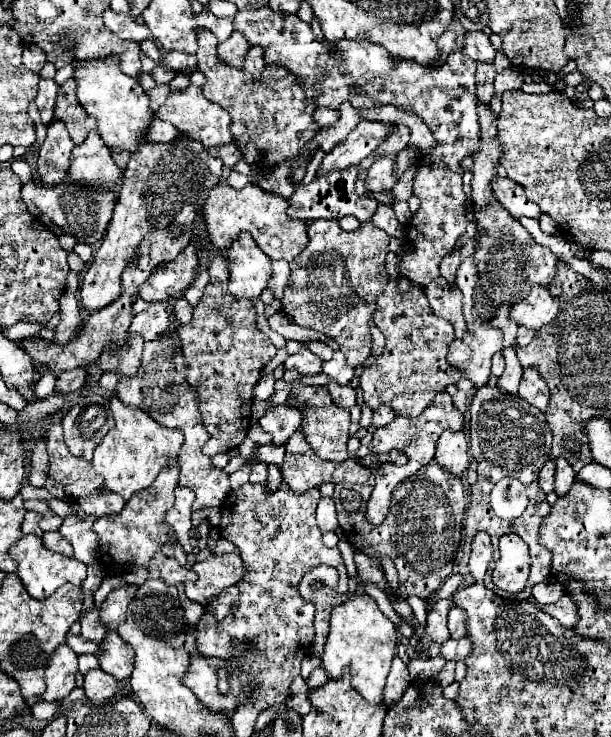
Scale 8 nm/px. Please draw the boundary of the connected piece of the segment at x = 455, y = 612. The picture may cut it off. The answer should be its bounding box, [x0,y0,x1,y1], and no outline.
[449,606,465,638]

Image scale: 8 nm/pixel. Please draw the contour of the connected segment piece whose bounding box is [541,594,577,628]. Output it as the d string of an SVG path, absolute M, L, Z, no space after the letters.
M565 594L561 600L557 600L555 604L549 604L549 606L543 606L541 608L545 614L553 616L555 620L559 620L561 626L565 628L573 628L575 626L575 620L577 620L577 608L575 608L575 602Z

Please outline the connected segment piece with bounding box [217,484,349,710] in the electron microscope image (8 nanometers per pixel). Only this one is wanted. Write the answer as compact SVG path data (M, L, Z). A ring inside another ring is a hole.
M243 484L241 488L231 490L221 506L219 532L225 540L233 542L241 550L245 574L243 574L243 580L239 580L239 584L237 584L239 600L231 606L231 612L227 612L223 624L219 624L219 630L225 630L231 636L231 640L235 640L235 646L239 652L239 656L225 660L225 664L217 672L219 674L219 692L221 694L229 692L231 684L229 684L227 674L235 672L235 670L247 674L251 678L251 688L255 688L255 694L251 694L249 698L241 698L237 702L237 706L247 700L247 702L253 702L255 706L259 706L261 710L265 710L269 706L283 702L289 696L289 686L291 686L293 678L299 674L301 660L311 652L311 642L315 636L315 630L313 630L315 606L305 602L297 590L303 574L319 564L333 566L333 568L337 568L337 572L341 576L341 586L347 592L349 574L345 570L341 552L339 552L339 548L327 548L323 544L321 530L315 520L315 508L317 508L319 498L321 496L319 496L317 488L311 488L299 496L299 494L291 492L291 488L287 488L287 484L281 484L275 494L265 492L263 484ZM241 644L251 644L251 650L245 650Z

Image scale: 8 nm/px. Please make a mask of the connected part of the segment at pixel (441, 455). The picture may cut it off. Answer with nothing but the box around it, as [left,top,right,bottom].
[435,432,469,478]

